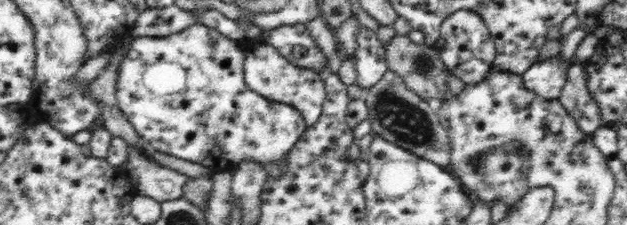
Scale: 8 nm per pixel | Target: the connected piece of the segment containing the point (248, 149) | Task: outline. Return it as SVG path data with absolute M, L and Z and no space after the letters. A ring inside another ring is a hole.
M202 23L192 24L191 27L184 28L183 31L174 32L168 36L138 36L135 37L129 51L125 54L125 59L118 69L117 82L117 103L119 109L126 115L126 118L133 124L139 137L146 145L153 149L184 159L191 163L200 163L208 167L214 174L219 172L227 172L231 168L235 168L241 162L249 160L260 164L263 168L271 164L286 163L287 155L296 144L296 140L303 135L307 124L303 121L301 112L297 111L291 104L284 104L265 99L262 95L251 91L247 87L244 79L245 59L247 53L243 53L237 46L237 41L221 35L214 28L207 27Z

